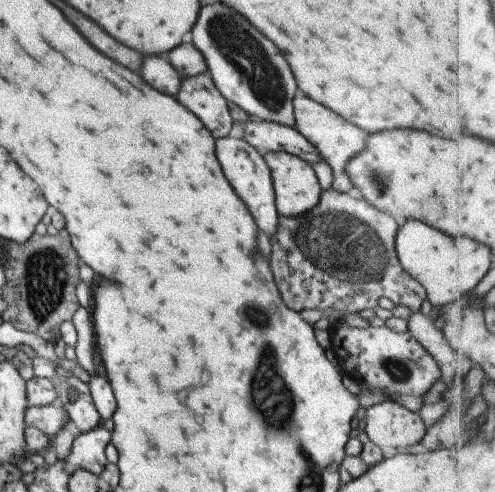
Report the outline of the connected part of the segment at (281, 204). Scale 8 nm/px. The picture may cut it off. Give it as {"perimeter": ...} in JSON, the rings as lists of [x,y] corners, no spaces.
{"perimeter":[[[268,152],[264,161],[272,176],[276,211],[279,216],[295,218],[311,212],[319,204],[323,192],[313,165],[286,152]]]}

